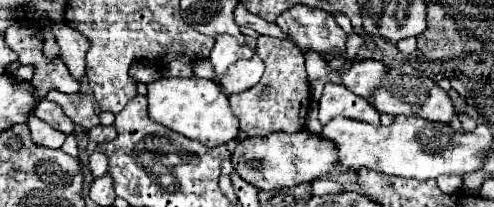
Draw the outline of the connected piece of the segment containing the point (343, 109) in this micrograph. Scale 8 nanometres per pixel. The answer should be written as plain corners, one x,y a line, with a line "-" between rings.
327,83
319,101
319,121
325,125
335,117
365,121
375,127
381,125
381,113
363,97
355,97
347,87

